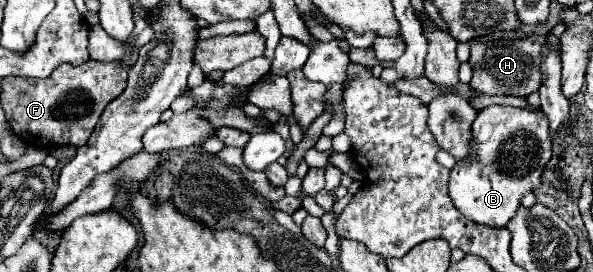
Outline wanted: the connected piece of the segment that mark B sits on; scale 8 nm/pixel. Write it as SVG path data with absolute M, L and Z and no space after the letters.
M487 106L473 122L473 148L469 160L455 164L449 180L449 196L469 220L489 228L503 228L515 216L525 192L541 184L541 174L551 158L549 122L543 112Z

